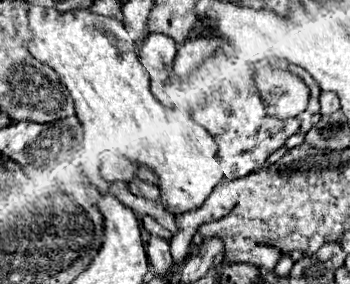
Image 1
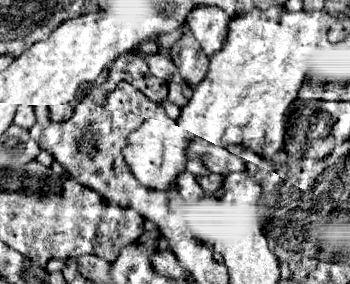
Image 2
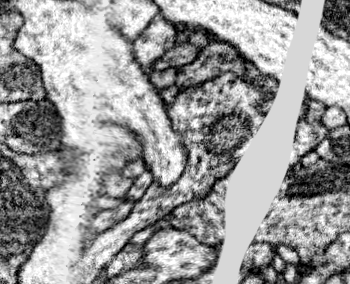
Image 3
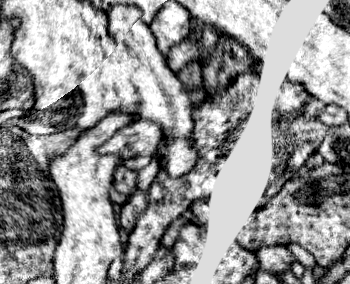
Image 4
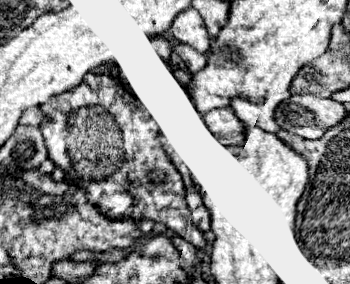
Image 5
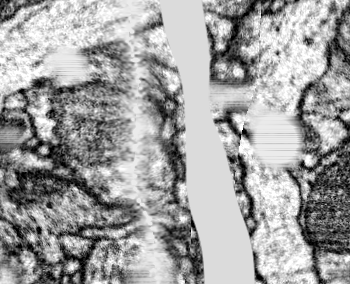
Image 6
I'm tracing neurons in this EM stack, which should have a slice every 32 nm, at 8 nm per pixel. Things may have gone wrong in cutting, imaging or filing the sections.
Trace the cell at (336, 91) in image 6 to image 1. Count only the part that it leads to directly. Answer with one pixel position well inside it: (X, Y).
(27, 88)

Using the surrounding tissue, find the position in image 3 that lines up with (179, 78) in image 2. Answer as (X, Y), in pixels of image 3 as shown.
(163, 64)

